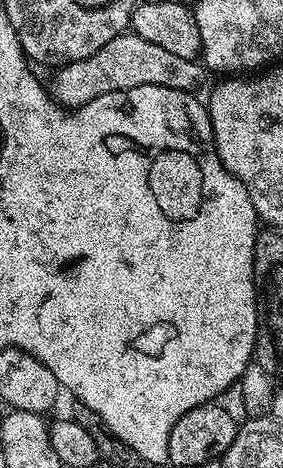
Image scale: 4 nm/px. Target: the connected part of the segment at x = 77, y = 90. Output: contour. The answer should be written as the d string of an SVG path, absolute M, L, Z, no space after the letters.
M127 32L104 44L104 48L88 56L88 60L76 60L67 66L59 66L53 74L54 79L48 82L50 97L63 108L77 108L96 100L96 96L140 88L140 84L160 84L164 88L194 92L202 82L204 66L201 61L175 56L160 48L160 44L152 44L152 40L144 40L136 33Z

